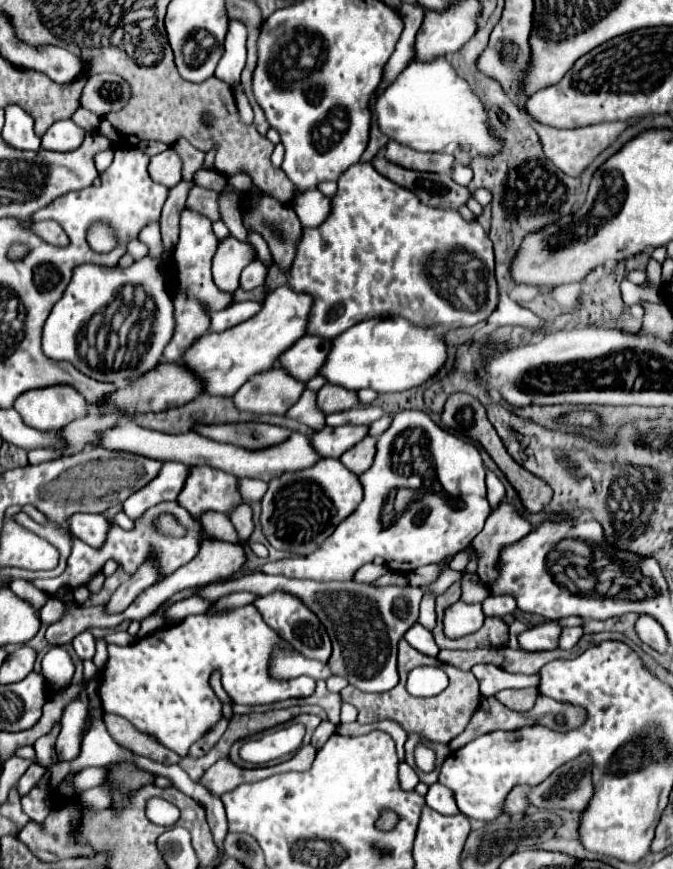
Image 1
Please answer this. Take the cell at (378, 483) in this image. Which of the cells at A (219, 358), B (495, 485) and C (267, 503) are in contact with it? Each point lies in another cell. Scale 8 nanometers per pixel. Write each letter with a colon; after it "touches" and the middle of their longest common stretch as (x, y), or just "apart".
A: apart
B: touches (486, 492)
C: touches (336, 525)

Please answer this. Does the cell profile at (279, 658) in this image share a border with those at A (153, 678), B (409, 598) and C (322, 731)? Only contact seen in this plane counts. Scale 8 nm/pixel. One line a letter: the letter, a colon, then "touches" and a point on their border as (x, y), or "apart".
A: touches (286, 678)
B: touches (330, 669)
C: apart

